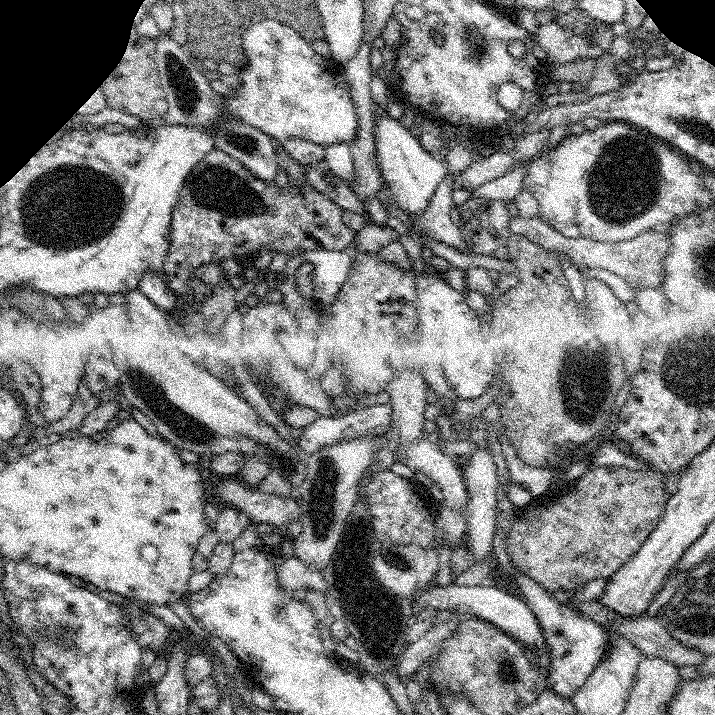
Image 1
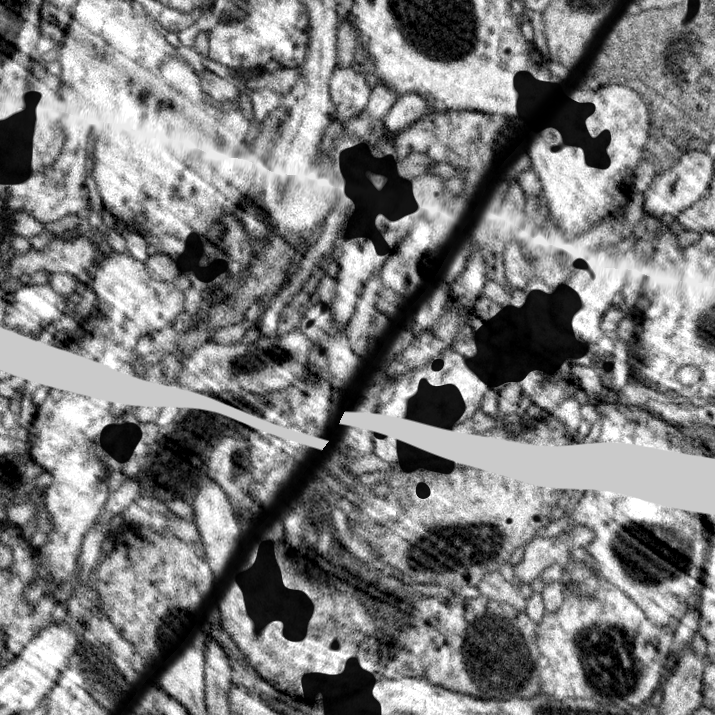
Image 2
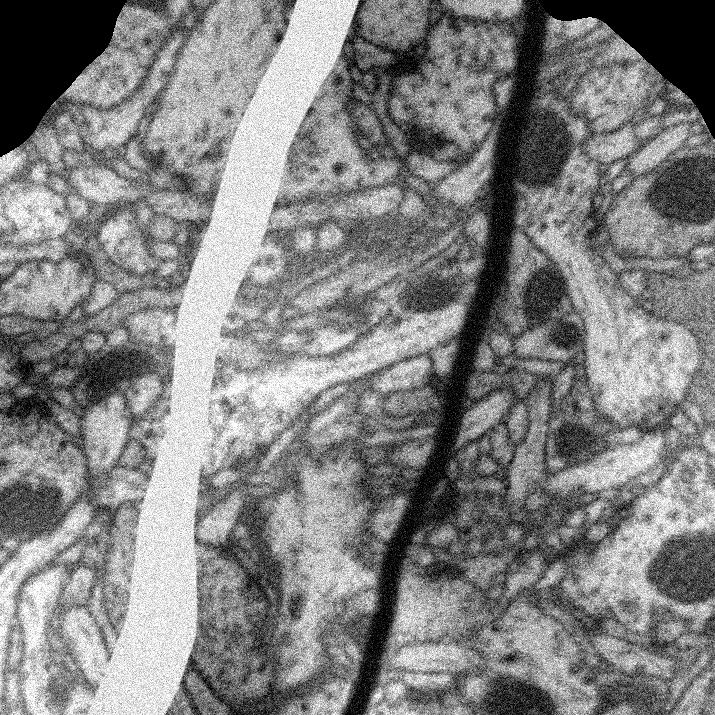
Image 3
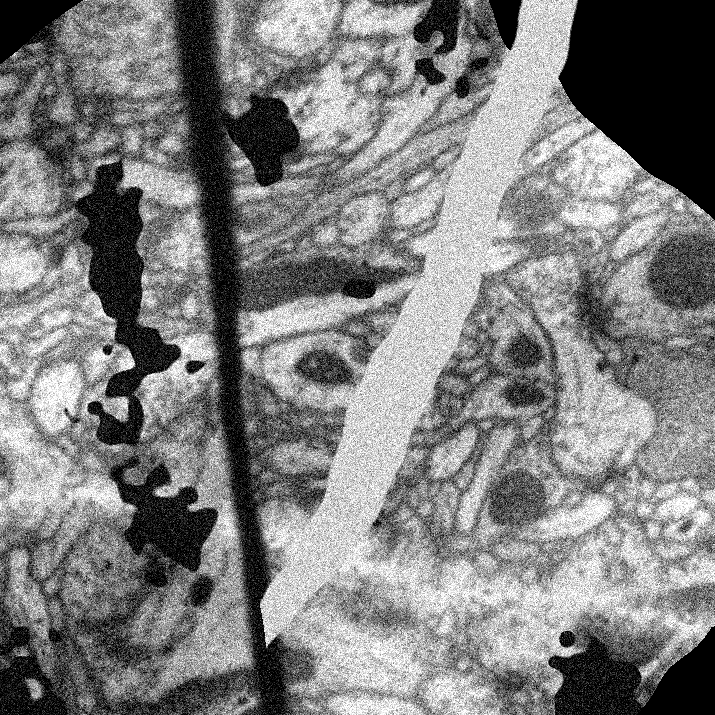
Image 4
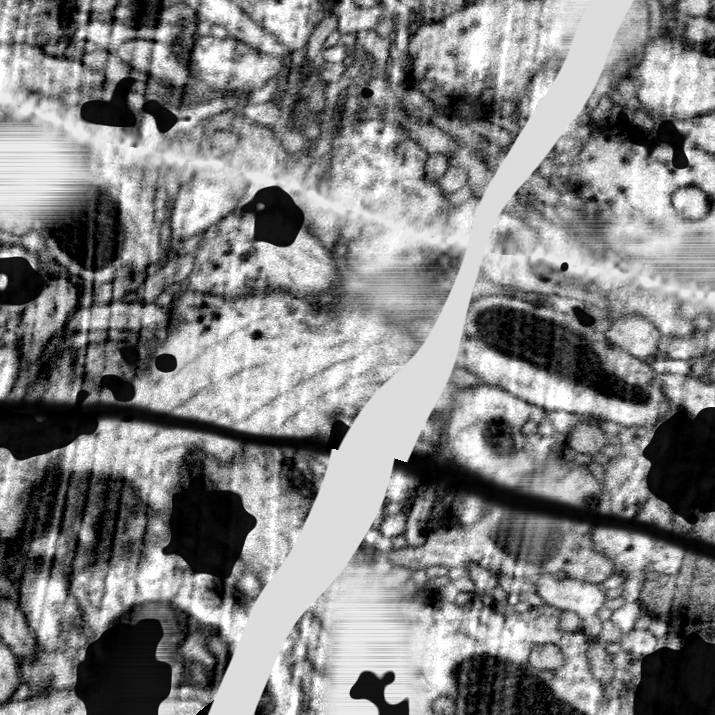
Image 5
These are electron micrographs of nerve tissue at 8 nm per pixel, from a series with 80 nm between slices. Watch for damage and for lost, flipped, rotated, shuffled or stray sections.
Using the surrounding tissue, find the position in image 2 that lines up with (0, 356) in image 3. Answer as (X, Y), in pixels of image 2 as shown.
(71, 485)

